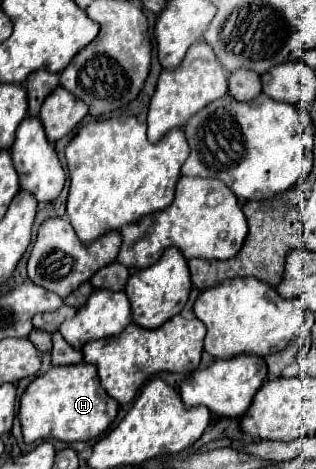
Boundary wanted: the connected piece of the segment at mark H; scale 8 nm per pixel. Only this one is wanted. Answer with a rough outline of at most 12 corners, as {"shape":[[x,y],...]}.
{"shape":[[88,363],[50,367],[22,393],[24,443],[104,433],[118,403]]}

